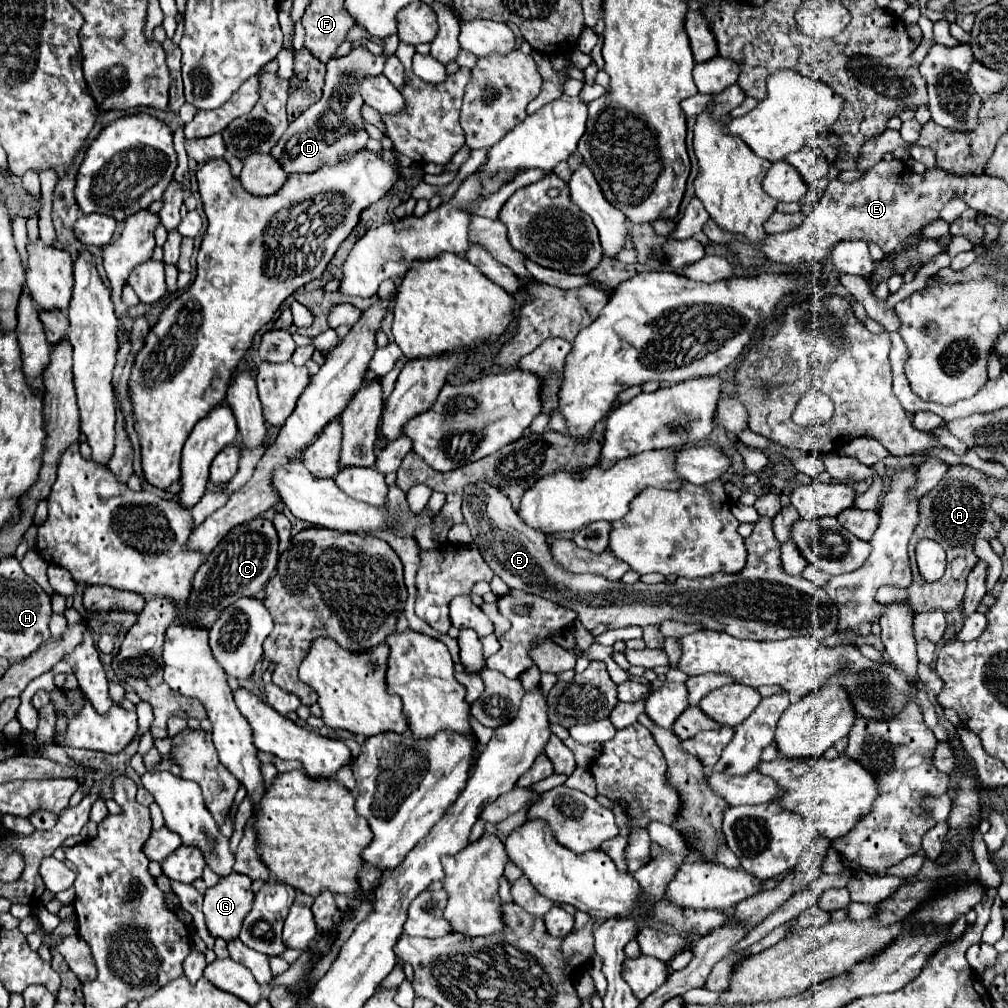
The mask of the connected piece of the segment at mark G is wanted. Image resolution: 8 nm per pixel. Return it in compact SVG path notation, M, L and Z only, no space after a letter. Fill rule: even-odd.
M231 873L229 877L221 877L215 887L209 887L205 891L203 913L207 929L213 937L231 941L239 935L243 919L253 905L251 883L253 881L249 877Z

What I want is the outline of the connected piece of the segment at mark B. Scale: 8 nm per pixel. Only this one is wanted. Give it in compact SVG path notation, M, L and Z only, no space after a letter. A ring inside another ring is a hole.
M485 481L469 483L463 491L463 517L465 523L471 529L473 541L477 549L481 551L485 563L493 569L495 575L499 575L509 587L529 591L533 595L541 595L549 601L555 601L563 607L569 607L577 611L579 621L585 625L585 629L595 629L599 623L607 623L609 629L619 629L627 625L653 625L661 623L665 619L673 621L683 621L683 623L703 623L705 629L715 629L715 631L725 631L733 637L739 639L755 639L755 641L773 641L773 639L789 639L797 635L811 635L817 637L817 627L819 627L819 641L827 639L829 635L835 633L837 625L837 609L827 597L827 593L813 585L805 577L791 577L783 571L781 559L779 559L779 543L773 537L773 521L769 517L761 517L753 529L753 533L745 539L747 547L747 565L743 571L735 575L709 575L709 577L699 577L699 579L675 579L673 583L657 583L657 585L645 585L645 583L633 583L625 585L621 581L607 581L599 575L573 575L561 569L557 561L553 561L545 535L539 531L529 529L519 521L515 515L509 497L501 493L495 485L487 485Z

